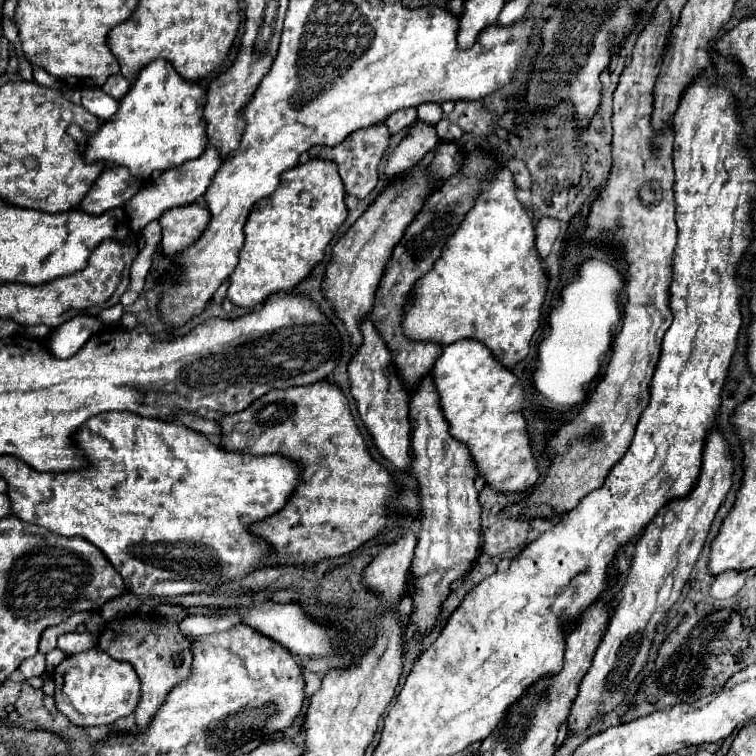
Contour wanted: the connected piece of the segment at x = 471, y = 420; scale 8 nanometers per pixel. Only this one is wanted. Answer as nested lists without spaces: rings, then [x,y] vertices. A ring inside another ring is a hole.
[[[473,338],[443,346],[443,354],[437,358],[431,372],[451,434],[469,446],[485,482],[497,492],[533,486],[539,478],[539,466],[523,416],[525,390],[519,378],[509,368],[501,366],[483,342]]]

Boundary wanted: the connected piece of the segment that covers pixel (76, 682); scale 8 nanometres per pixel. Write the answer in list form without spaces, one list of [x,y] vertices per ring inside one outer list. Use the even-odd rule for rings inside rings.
[[[91,648],[83,654],[67,656],[53,672],[55,704],[75,726],[109,726],[135,712],[141,698],[141,682],[129,662],[113,660],[107,652]]]

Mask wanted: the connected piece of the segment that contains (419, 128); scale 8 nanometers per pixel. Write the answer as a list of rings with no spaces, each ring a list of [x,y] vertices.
[[[417,120],[409,134],[401,140],[401,144],[393,150],[389,162],[387,162],[387,176],[393,180],[397,176],[403,176],[411,166],[415,166],[435,144],[439,142],[439,136],[435,132],[435,126]]]

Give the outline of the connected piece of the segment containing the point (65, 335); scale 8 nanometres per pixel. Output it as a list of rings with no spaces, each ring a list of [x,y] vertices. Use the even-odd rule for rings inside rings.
[[[79,314],[71,320],[67,320],[63,326],[57,326],[53,334],[47,338],[47,348],[57,358],[71,358],[79,352],[79,348],[101,330],[101,322],[91,314]]]

